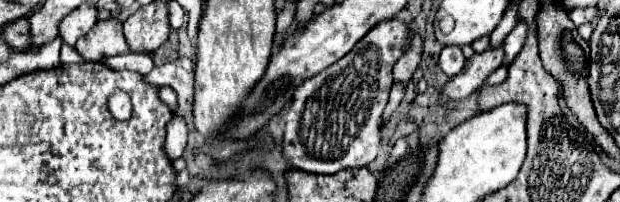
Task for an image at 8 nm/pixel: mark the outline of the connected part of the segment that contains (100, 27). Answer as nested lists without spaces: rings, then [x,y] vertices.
[[[117,19],[97,21],[91,31],[77,41],[75,49],[85,61],[101,61],[109,55],[131,53],[131,47],[123,35],[123,21]]]

